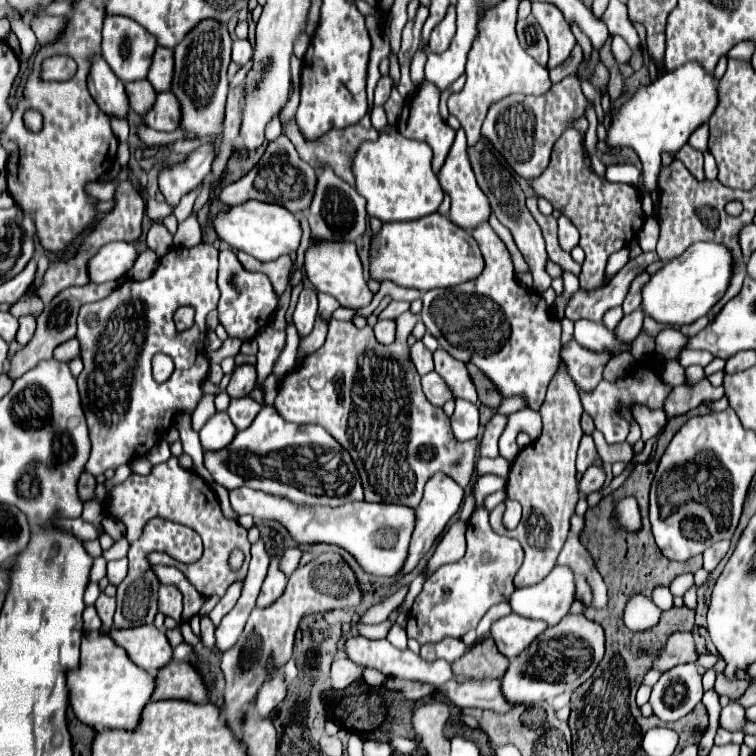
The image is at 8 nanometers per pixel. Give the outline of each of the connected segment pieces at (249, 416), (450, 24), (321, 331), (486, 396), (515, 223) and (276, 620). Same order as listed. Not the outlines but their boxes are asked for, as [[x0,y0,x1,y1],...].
[[227,396,261,430],[429,4,457,54],[297,316,329,358],[467,364,503,408],[467,138,551,292],[221,552,363,736]]

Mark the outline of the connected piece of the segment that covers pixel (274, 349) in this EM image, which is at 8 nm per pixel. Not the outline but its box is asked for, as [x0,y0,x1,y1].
[255,326,285,380]

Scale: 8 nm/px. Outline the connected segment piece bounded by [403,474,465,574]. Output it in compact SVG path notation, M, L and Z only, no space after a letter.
M435 474L427 484L425 484L425 494L421 504L415 508L417 510L417 524L415 524L415 532L411 538L411 552L407 558L407 564L403 566L403 574L411 572L419 560L427 554L427 550L433 546L433 542L439 538L439 534L445 530L447 522L459 512L461 504L463 504L463 488L459 488L459 484L455 484L455 480L451 480L447 474Z

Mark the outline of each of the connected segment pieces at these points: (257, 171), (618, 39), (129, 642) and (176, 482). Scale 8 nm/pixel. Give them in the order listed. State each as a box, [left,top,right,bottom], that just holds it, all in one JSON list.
[[221,134,315,212],[612,36,633,62],[109,626,173,672],[105,458,249,596]]

